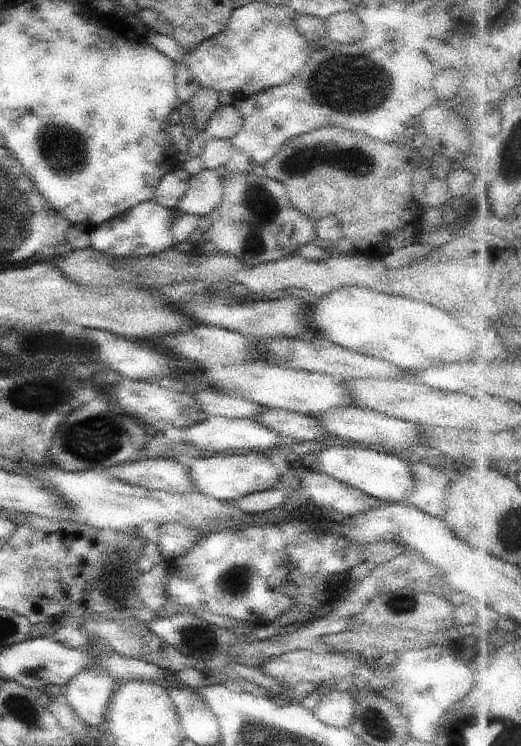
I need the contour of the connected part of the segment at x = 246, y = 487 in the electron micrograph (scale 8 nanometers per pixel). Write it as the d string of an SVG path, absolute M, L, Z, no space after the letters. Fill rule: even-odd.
M237 452L228 455L220 453L212 457L192 459L191 463L189 471L200 492L212 494L218 500L237 501L240 496L281 487L281 475L270 461L270 454L264 452Z

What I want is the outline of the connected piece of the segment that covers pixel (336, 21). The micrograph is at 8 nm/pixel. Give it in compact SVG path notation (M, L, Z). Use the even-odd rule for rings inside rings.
M354 11L336 13L325 20L327 36L338 44L355 43L365 37L366 25Z

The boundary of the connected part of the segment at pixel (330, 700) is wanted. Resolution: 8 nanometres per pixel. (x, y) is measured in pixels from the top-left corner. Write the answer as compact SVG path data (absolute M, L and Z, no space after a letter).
M324 691L321 702L312 711L324 724L348 728L358 719L356 699L348 693Z

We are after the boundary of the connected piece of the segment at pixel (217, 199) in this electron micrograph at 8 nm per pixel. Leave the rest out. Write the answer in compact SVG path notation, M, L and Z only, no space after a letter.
M202 169L190 177L188 190L179 200L178 208L182 213L203 217L218 208L223 198L222 177L214 169Z

